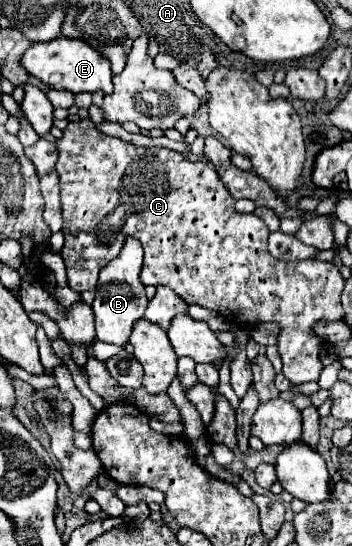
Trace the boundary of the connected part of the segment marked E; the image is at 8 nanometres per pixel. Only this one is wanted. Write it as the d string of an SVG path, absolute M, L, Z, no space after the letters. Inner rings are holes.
M57 37L55 41L47 43L33 43L25 55L23 55L23 67L29 71L29 75L39 77L53 89L67 89L71 93L87 91L103 91L107 95L113 93L113 83L111 83L111 67L109 61L91 45L79 41L79 39L67 39L67 37Z

